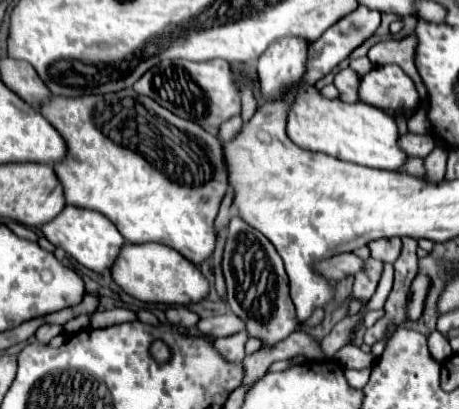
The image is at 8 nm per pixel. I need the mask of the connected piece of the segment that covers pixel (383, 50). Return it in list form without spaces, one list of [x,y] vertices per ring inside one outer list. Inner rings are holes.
[[[409,35],[405,39],[389,39],[389,41],[381,41],[377,45],[373,45],[369,49],[369,59],[373,67],[381,67],[385,63],[397,63],[403,67],[403,71],[409,73],[409,77],[415,81],[417,91],[421,95],[421,101],[427,99],[427,87],[421,81],[417,67],[415,67],[415,47],[417,47],[417,37]]]

